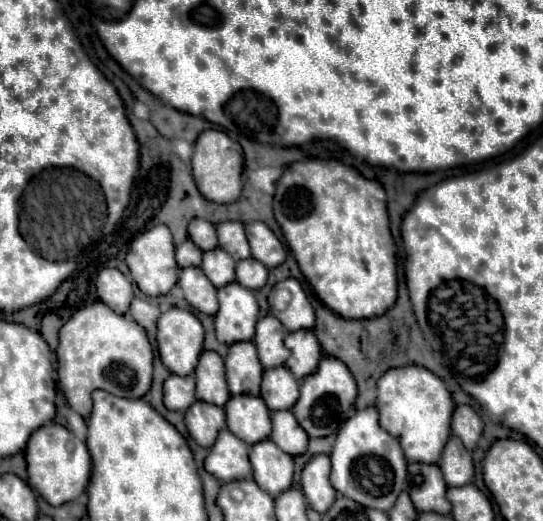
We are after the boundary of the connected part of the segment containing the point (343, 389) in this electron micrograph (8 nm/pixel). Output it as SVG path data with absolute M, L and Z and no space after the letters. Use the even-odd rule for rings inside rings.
M325 356L325 358L321 358L317 370L303 378L301 394L293 406L293 414L299 422L299 426L311 438L329 436L329 434L335 434L339 430L339 426L351 416L355 396L357 396L357 384L355 384L353 374L349 372L349 368L341 360L337 360L333 356Z

